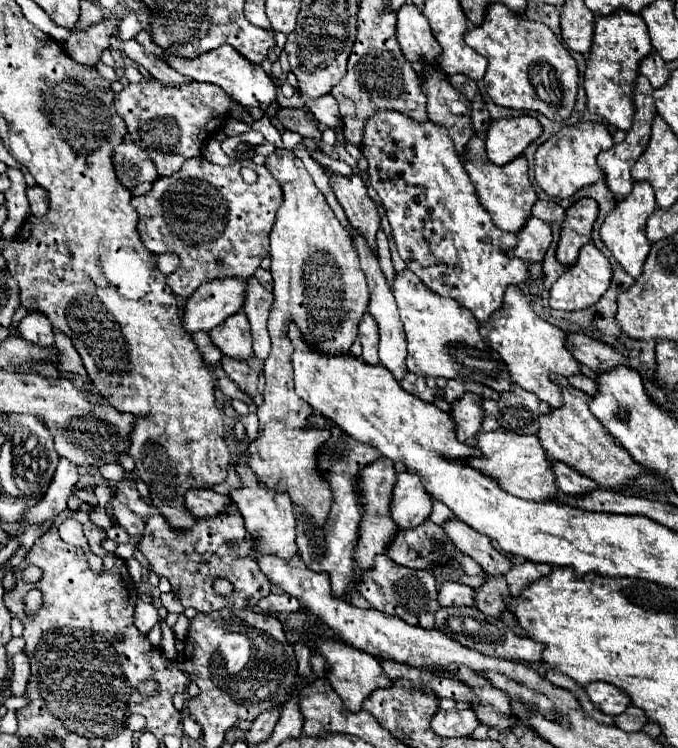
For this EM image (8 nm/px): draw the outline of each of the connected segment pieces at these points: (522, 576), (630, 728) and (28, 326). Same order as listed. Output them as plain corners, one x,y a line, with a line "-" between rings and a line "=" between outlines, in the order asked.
523,562
523,564
515,564
509,574
505,576
507,578
507,584
509,584
509,590
511,590
511,596
521,596
521,592
531,586
537,578
543,578
545,574
549,574
549,566
545,564
535,564
535,562
=
629,706
623,714
619,714
619,716
615,718
615,724
617,724
621,730
625,730
625,732
637,732
637,730
641,730
647,722
649,722
649,718
647,718
645,712
639,710
637,706
=
29,312
19,322
19,332
25,340
37,346
53,346
53,326
43,312

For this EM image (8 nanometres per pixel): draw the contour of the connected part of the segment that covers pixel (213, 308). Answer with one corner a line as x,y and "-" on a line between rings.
217,278
205,282
187,300
183,328
193,332
209,332
211,328
225,322
231,314
239,312
245,302
245,278

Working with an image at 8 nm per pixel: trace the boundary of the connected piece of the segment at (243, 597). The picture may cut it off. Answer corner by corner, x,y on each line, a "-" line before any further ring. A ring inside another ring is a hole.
231,504
229,514
221,514
217,518
197,518
197,524
189,532
175,532
163,522
163,516
149,516
145,522
145,532
139,542
139,552
147,558
149,570
167,578
173,586
173,594
179,598
183,608
195,608
199,612
215,612
221,608
255,608
257,602
271,592
271,582
261,574
253,556
239,558
229,548
235,540
247,538
247,530
243,526
243,518
235,504
-
217,578
225,578
233,584
231,596
219,596
213,590
213,582

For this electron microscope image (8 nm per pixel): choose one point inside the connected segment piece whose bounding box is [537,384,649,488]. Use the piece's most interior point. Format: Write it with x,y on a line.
570,434

